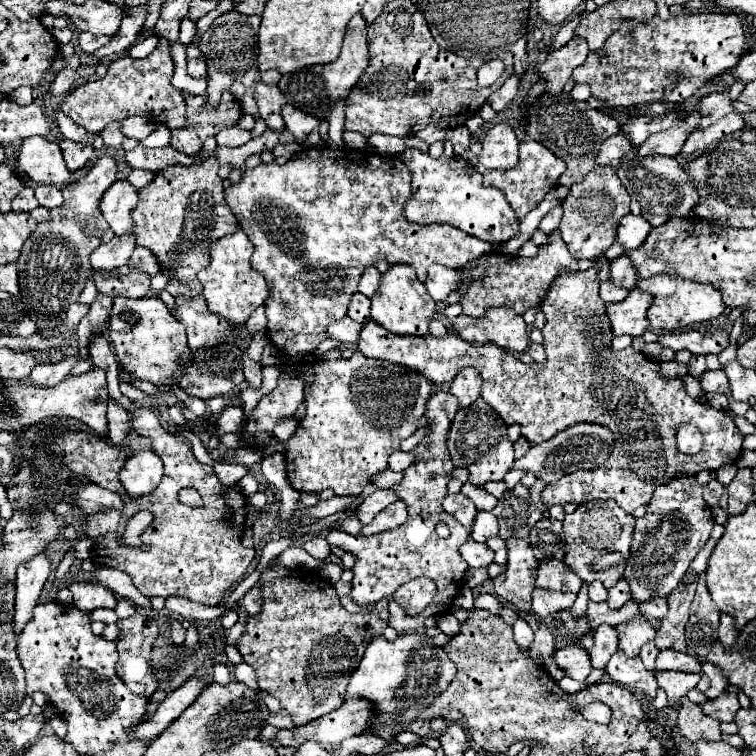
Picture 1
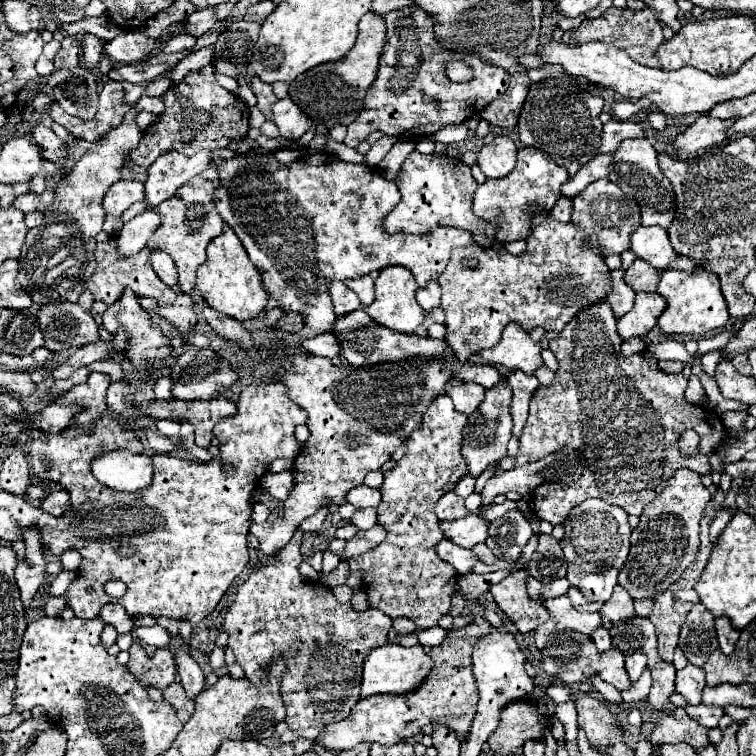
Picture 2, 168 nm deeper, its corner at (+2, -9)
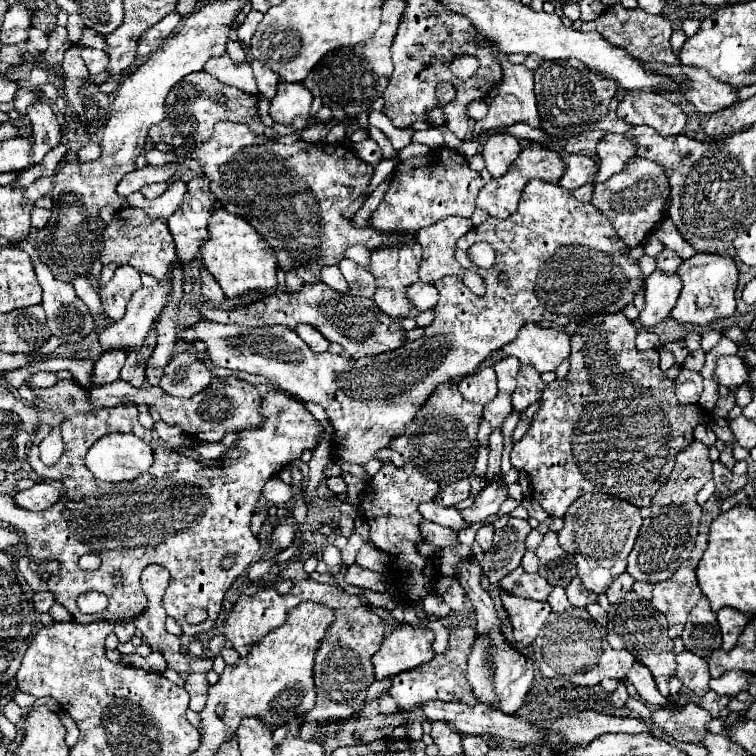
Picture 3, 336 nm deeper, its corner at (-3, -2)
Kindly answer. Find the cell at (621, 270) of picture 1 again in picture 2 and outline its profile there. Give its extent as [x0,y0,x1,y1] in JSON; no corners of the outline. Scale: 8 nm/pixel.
[623,260,661,292]

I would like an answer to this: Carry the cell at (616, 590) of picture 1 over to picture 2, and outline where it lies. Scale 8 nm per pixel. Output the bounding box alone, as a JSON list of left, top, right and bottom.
[601,586,633,624]

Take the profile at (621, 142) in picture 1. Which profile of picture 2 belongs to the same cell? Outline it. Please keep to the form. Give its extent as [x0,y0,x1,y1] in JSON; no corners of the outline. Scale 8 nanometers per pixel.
[561,154,613,198]

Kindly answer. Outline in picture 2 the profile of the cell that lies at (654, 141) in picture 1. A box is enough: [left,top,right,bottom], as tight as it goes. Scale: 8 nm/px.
[673,114,733,158]

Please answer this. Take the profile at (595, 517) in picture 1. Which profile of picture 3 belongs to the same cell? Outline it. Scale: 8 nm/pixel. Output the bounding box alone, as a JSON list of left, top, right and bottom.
[558,493,640,595]

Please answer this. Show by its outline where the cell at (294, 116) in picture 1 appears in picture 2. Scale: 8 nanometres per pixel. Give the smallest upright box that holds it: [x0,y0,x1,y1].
[273,98,311,140]

